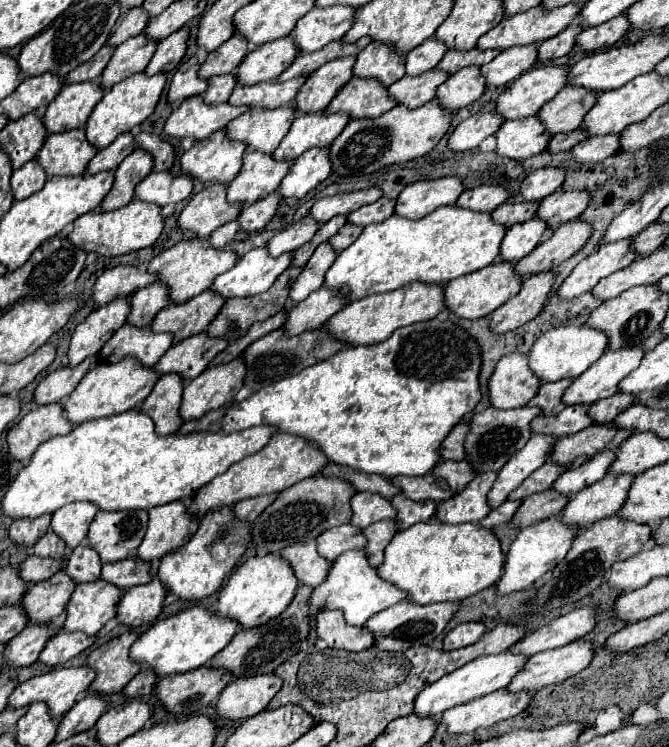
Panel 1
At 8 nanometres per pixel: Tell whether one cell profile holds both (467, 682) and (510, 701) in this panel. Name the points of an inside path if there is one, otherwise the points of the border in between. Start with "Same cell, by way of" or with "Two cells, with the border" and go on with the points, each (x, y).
Two cells, with the border (439, 719), (446, 711), (457, 707), (459, 704), (466, 704), (481, 696), (489, 695), (491, 692), (507, 688)

